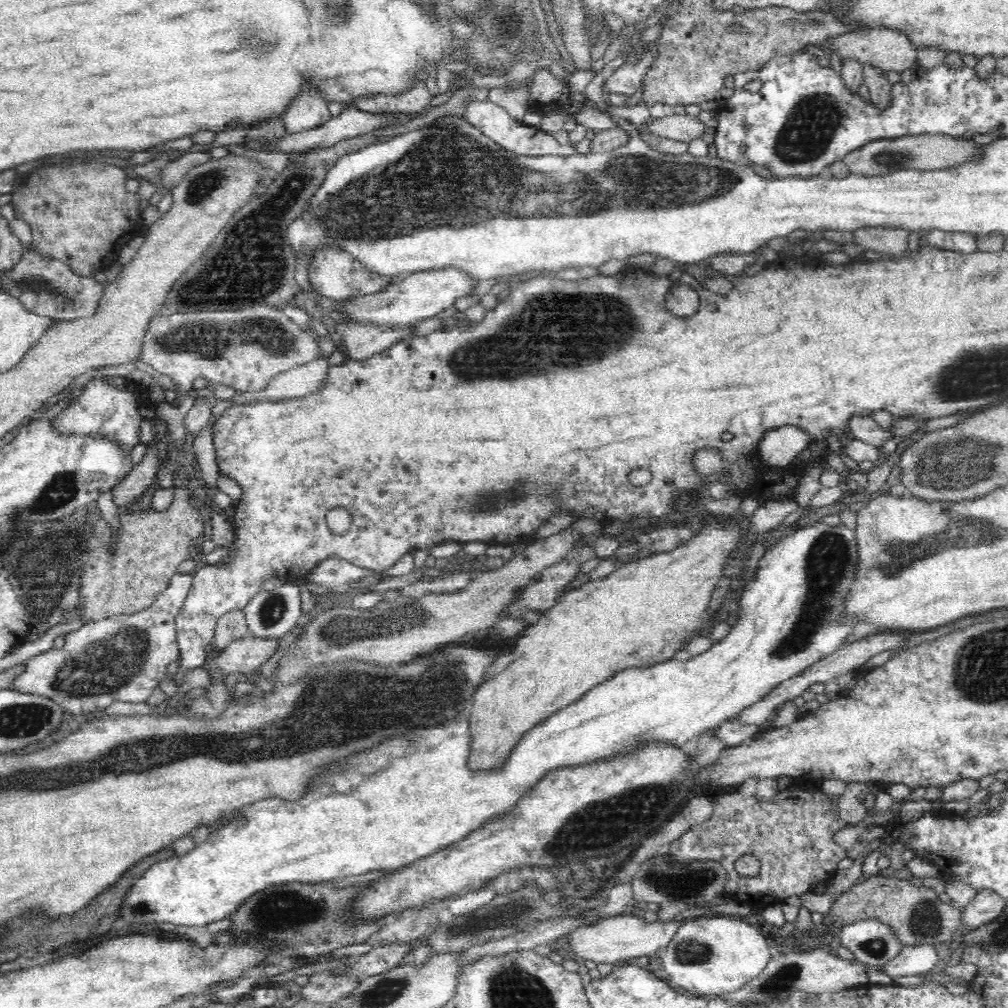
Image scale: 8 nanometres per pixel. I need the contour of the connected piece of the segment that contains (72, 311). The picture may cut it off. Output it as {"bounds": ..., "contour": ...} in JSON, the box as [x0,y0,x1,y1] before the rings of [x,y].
{"bounds":[3,252,105,321],"contour":[[[31,252],[23,255],[10,274],[3,278],[9,296],[16,298],[29,312],[55,321],[72,321],[94,315],[105,288],[94,279],[79,278],[68,266]]]}

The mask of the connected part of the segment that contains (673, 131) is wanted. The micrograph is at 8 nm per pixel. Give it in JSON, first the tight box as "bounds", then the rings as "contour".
{"bounds":[645,115,706,143],"contour":[[[672,115],[661,119],[652,119],[645,126],[657,136],[680,140],[689,143],[700,140],[706,134],[706,124],[698,117],[688,115]]]}

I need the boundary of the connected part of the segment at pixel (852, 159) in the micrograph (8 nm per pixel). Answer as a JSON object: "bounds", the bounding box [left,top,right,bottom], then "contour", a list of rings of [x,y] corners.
{"bounds":[841,134,988,177],"contour":[[[913,134],[905,137],[880,139],[869,142],[861,149],[841,158],[855,177],[881,177],[887,174],[912,170],[918,173],[960,168],[966,164],[977,164],[985,160],[988,144],[978,144],[971,135],[959,135],[956,139],[948,139],[945,134]]]}

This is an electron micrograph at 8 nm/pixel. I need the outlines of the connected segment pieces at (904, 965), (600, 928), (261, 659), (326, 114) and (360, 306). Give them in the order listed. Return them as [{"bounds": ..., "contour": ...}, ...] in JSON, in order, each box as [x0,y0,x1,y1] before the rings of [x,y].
[{"bounds":[883,942,940,977],"contour":[[[934,942],[903,946],[902,950],[883,967],[883,972],[894,977],[912,976],[928,972],[936,967],[940,960]]]},{"bounds":[568,915,683,964],"contour":[[[622,915],[621,917],[610,917],[608,921],[594,926],[585,926],[575,930],[568,936],[570,957],[580,962],[592,962],[598,964],[616,964],[626,962],[632,958],[648,956],[652,952],[660,952],[666,948],[674,932],[683,922],[649,923],[638,916]]]},{"bounds":[202,634,278,674],"contour":[[[244,634],[240,638],[234,638],[226,650],[220,654],[217,658],[217,662],[212,660],[207,666],[202,666],[206,668],[209,672],[217,667],[223,670],[227,674],[251,674],[254,670],[258,670],[267,660],[270,660],[278,650],[278,637],[266,636],[260,637],[258,635],[248,635]]]},{"bounds":[280,98,332,135],"contour":[[[302,98],[302,102],[294,102],[288,112],[280,119],[286,135],[301,135],[326,124],[332,115],[326,101],[314,98]]]},{"bounds":[335,266,478,324],"contour":[[[442,266],[433,270],[422,270],[405,274],[397,285],[390,286],[386,294],[377,297],[358,298],[353,305],[345,305],[349,317],[335,315],[338,319],[376,324],[413,324],[431,318],[454,306],[459,298],[470,298],[478,286],[478,276],[470,275],[458,266]]]}]

